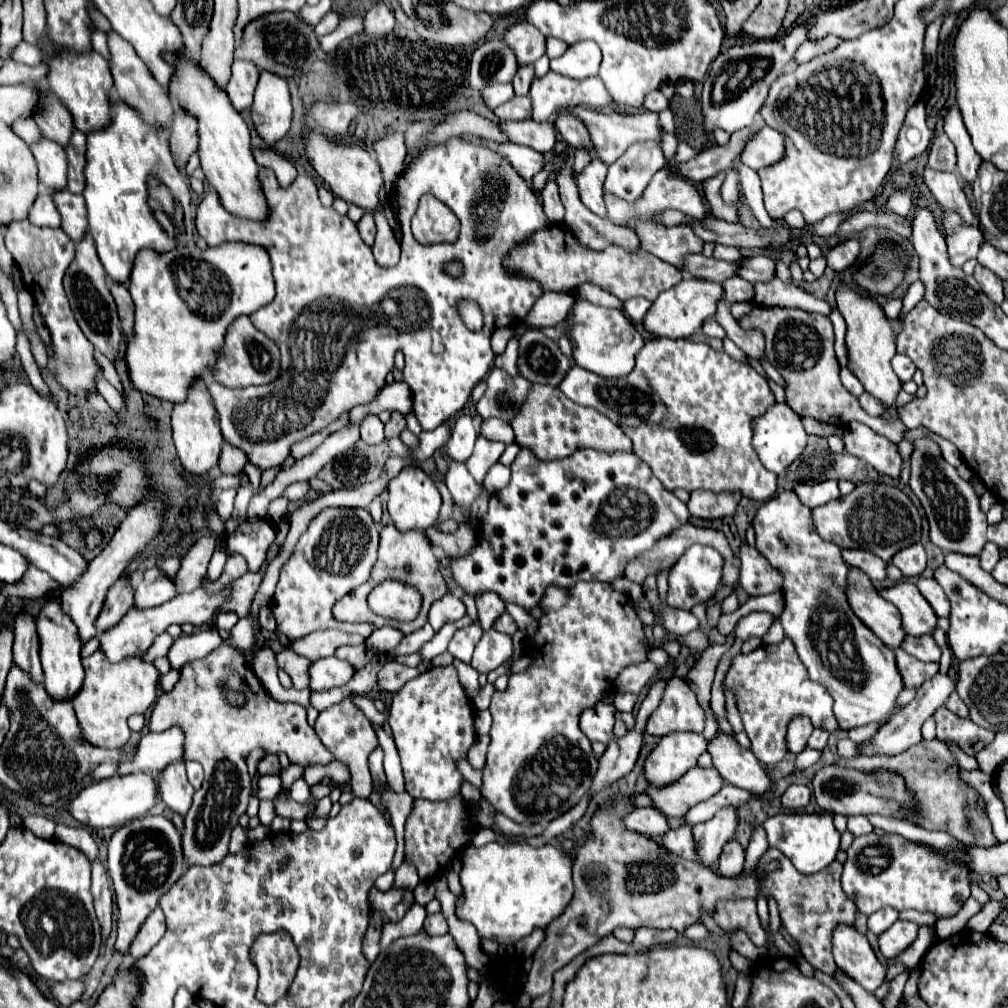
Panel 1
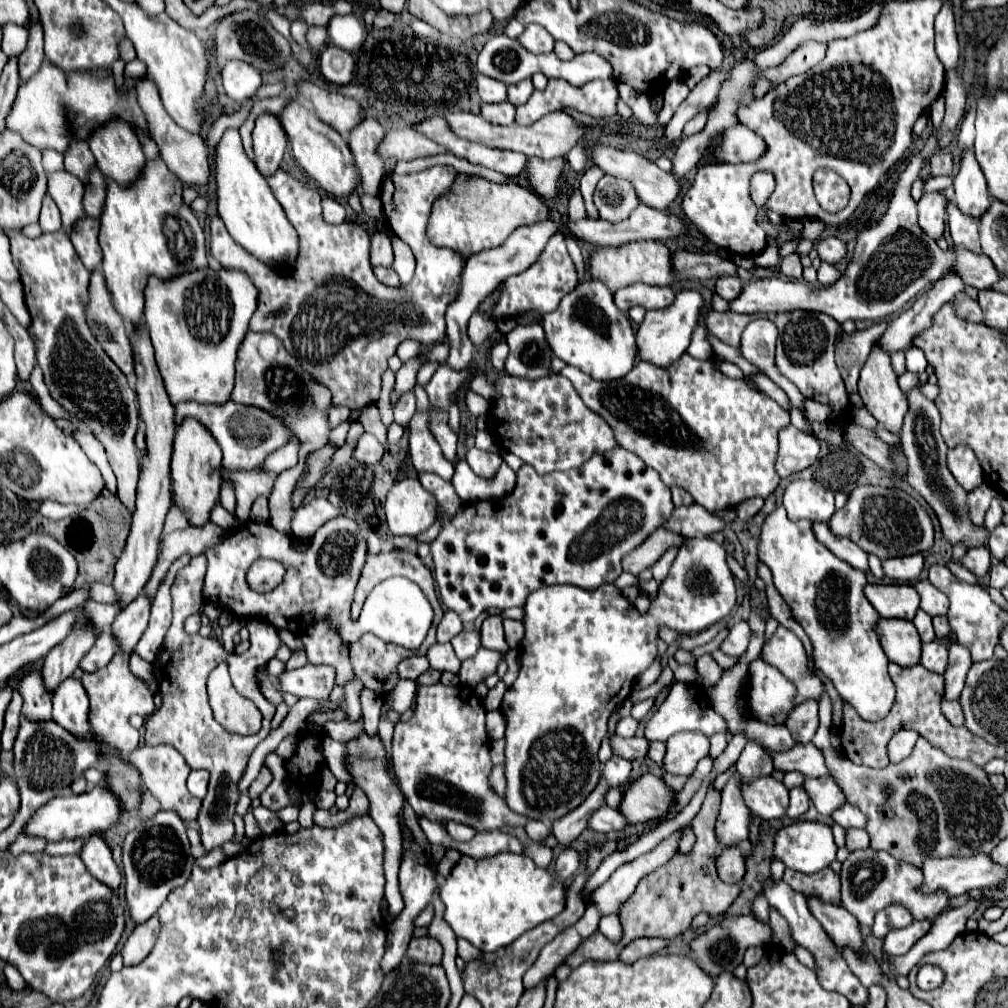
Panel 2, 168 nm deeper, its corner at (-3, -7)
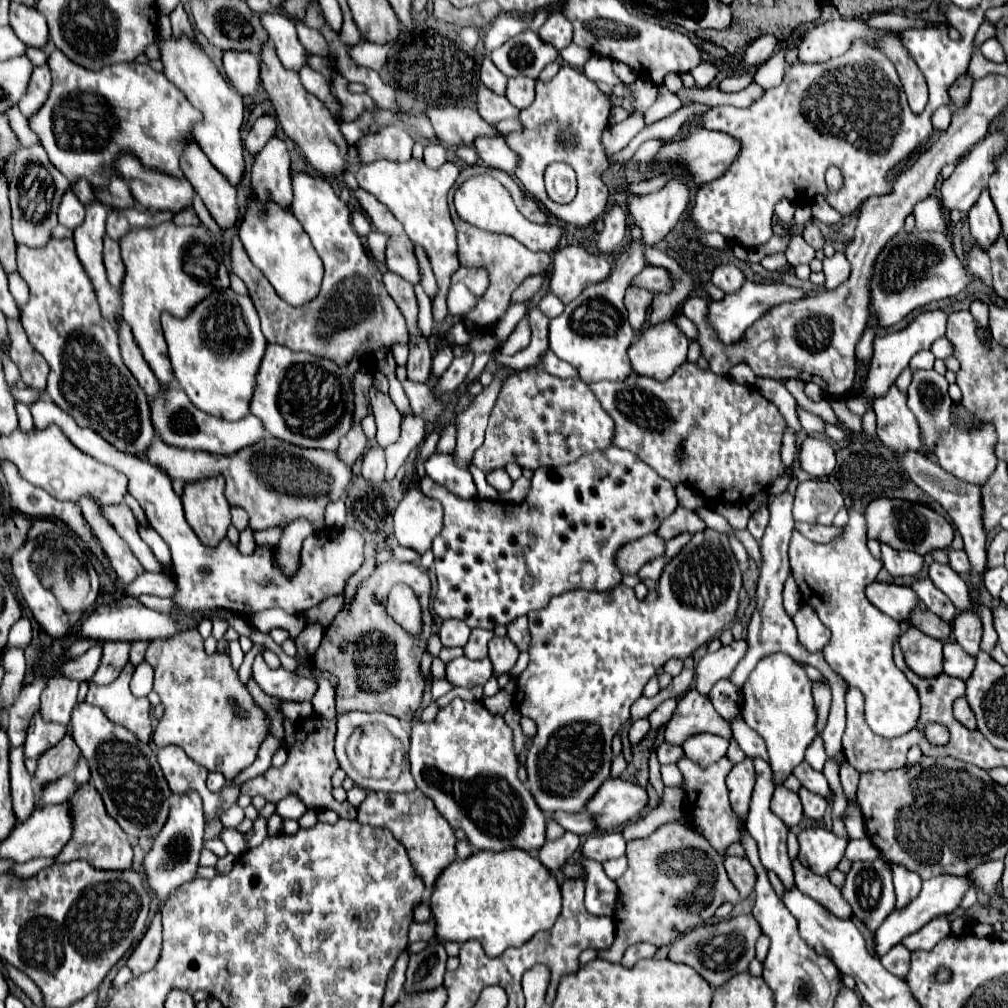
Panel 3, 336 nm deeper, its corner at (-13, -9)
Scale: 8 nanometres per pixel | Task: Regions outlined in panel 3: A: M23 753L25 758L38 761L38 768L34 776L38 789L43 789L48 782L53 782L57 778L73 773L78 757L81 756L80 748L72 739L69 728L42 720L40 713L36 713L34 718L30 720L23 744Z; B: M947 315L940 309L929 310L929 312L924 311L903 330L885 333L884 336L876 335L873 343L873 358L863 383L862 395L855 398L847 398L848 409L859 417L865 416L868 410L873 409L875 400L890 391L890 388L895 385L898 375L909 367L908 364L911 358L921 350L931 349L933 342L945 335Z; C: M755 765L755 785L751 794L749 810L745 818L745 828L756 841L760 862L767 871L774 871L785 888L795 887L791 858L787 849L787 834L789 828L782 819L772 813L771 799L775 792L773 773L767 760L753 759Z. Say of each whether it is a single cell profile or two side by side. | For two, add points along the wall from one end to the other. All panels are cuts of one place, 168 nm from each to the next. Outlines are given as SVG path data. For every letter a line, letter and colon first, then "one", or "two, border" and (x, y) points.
A: two, border (68, 732), (53, 746), (37, 760)
B: one
C: one

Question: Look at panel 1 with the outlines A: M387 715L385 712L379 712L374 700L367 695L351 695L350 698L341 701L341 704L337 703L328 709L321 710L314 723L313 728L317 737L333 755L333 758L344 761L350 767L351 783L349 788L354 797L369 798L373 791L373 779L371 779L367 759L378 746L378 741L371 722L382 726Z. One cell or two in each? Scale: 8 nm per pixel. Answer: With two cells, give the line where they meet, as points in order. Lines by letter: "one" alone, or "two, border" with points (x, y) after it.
A: two, border (350, 697), (350, 700), (370, 722)

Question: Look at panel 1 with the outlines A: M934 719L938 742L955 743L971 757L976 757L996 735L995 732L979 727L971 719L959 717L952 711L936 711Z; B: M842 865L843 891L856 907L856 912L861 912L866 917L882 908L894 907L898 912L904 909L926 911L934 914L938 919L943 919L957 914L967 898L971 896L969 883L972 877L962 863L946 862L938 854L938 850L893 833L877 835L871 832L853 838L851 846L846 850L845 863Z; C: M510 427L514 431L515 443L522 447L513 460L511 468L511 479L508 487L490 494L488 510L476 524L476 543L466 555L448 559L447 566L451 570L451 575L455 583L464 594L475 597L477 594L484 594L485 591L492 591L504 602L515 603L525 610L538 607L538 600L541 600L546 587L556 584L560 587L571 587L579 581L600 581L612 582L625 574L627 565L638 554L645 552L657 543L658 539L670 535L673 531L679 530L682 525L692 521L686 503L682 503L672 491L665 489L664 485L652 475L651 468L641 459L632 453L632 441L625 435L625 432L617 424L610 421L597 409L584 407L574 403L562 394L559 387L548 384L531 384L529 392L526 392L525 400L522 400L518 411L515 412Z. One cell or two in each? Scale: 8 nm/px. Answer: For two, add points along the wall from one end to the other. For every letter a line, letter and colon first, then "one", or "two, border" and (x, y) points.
A: one
B: one
C: two, border (522, 448), (528, 448), (539, 460), (564, 458), (577, 449), (587, 447), (631, 452)

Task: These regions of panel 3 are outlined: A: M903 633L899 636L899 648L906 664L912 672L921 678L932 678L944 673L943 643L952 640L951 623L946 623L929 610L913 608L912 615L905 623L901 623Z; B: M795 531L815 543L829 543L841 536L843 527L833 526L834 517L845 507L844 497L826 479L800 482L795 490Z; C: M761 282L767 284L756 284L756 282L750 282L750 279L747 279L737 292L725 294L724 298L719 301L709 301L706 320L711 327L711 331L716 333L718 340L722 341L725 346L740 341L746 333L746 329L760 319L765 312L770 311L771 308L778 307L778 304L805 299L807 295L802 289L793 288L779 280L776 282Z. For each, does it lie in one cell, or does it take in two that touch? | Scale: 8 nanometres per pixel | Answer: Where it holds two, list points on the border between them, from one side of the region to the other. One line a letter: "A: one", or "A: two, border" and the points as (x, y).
A: two, border (903, 631), (909, 627), (918, 627), (931, 637), (943, 642)
B: two, border (795, 521), (813, 523), (831, 525)
C: one

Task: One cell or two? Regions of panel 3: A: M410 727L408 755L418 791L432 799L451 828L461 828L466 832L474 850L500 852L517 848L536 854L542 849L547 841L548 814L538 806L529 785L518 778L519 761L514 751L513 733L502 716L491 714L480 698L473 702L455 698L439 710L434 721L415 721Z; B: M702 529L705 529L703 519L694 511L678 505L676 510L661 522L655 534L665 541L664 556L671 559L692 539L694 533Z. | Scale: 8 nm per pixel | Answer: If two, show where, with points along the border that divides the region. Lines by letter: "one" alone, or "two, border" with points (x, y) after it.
A: one
B: two, border (692, 534), (689, 531), (683, 531), (665, 541)

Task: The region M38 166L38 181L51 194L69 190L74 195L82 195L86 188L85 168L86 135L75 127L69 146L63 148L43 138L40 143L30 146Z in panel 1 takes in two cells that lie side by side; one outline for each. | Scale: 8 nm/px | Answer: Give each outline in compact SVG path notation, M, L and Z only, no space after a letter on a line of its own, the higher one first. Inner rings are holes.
M75 127L72 139L70 139L69 146L65 148L65 151L68 160L68 184L66 189L74 195L82 195L86 188L86 135Z
M43 138L30 146L38 166L38 181L51 194L64 191L68 184L68 160L65 148Z

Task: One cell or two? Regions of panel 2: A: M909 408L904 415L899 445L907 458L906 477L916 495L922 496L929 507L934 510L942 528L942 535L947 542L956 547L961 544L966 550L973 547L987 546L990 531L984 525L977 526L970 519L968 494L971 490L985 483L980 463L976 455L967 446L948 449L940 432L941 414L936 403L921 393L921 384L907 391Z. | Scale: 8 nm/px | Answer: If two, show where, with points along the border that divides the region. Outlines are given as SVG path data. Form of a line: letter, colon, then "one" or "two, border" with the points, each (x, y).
A: two, border (948, 449), (946, 452), (947, 467), (951, 471), (952, 476), (968, 493)

